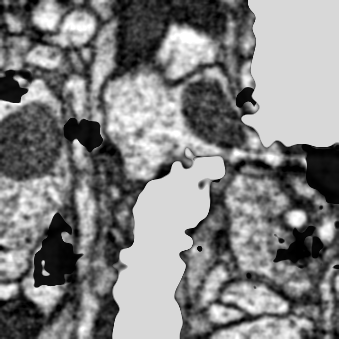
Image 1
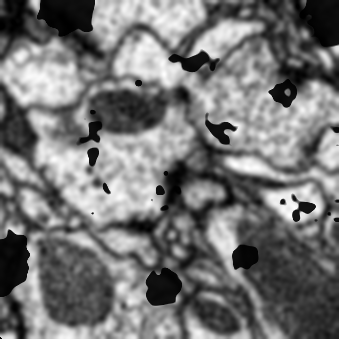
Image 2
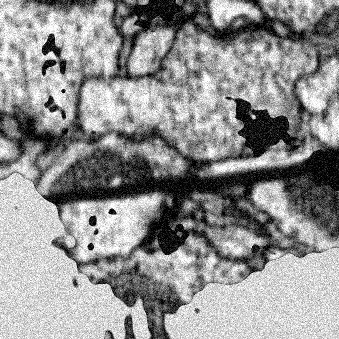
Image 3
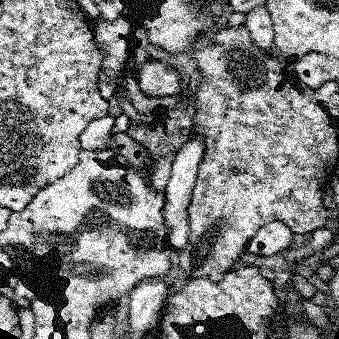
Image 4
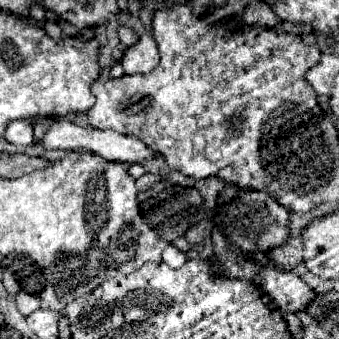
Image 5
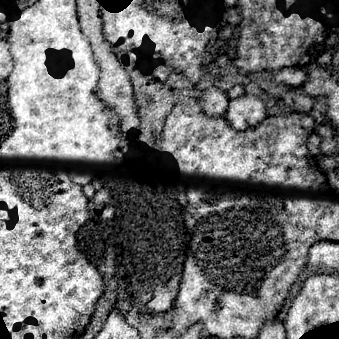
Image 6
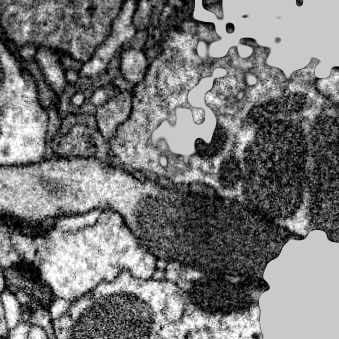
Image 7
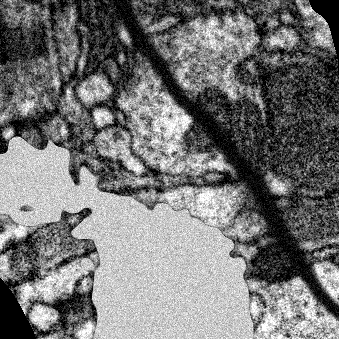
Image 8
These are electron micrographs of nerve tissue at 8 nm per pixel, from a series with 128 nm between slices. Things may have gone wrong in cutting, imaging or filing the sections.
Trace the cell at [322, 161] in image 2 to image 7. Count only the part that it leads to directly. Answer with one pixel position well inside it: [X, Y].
[336, 84]

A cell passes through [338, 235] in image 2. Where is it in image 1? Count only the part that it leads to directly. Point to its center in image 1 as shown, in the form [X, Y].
[269, 336]

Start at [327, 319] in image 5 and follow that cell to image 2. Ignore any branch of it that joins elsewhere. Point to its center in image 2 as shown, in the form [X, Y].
[218, 330]

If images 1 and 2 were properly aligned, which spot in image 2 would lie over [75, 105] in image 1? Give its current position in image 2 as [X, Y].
[70, 226]

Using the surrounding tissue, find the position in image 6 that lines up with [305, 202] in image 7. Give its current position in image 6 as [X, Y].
[206, 280]

